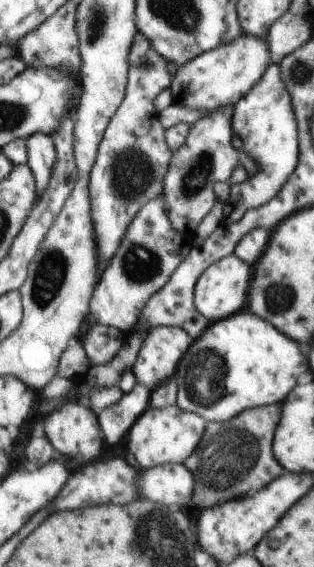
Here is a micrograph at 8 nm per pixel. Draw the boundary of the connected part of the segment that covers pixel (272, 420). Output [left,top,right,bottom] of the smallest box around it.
[183,404,286,511]

